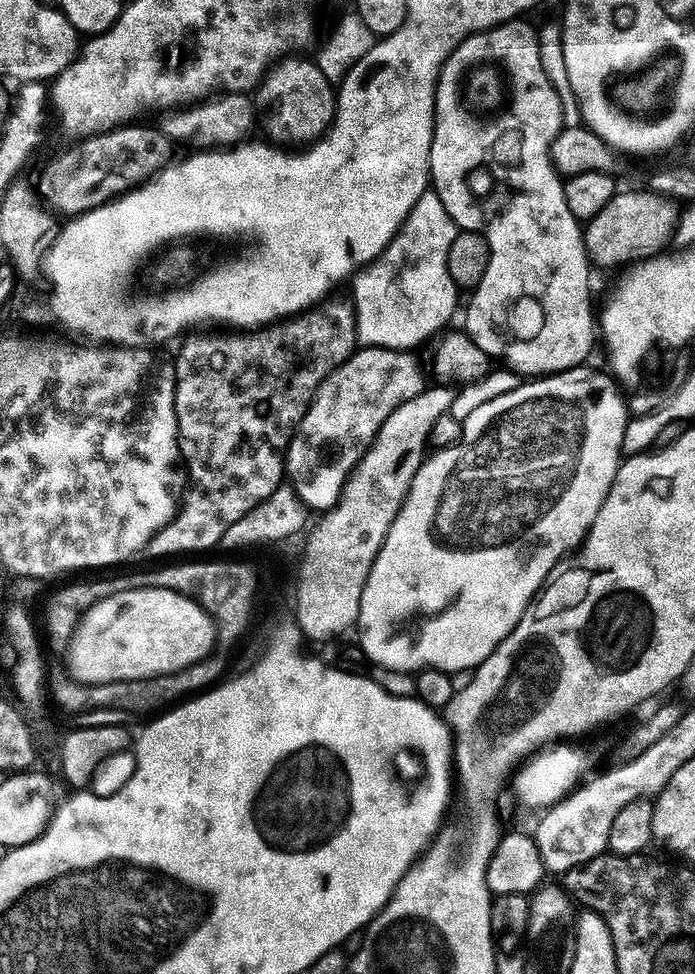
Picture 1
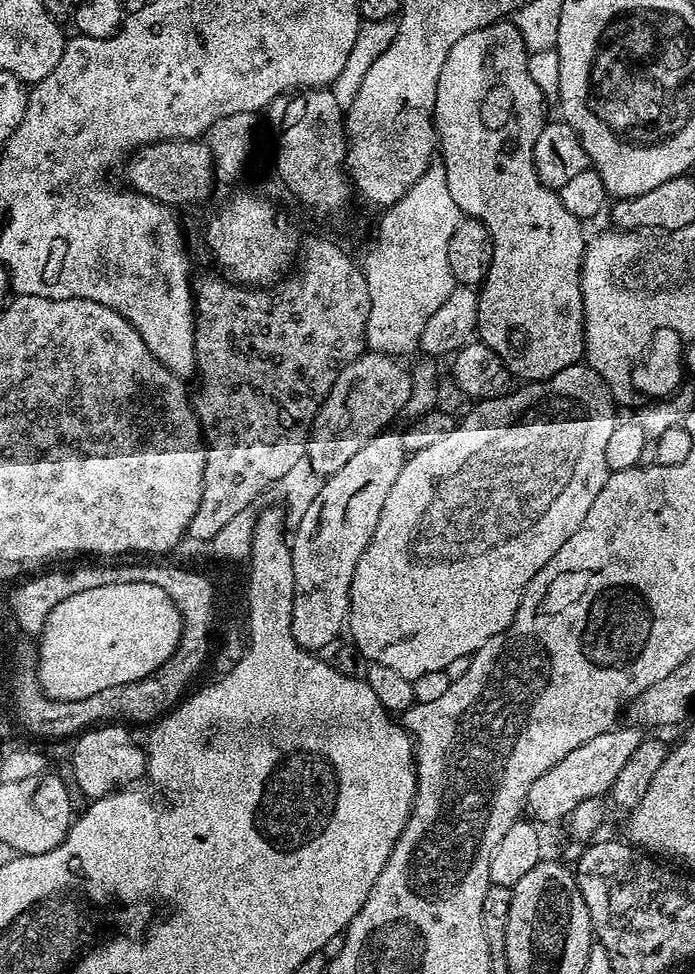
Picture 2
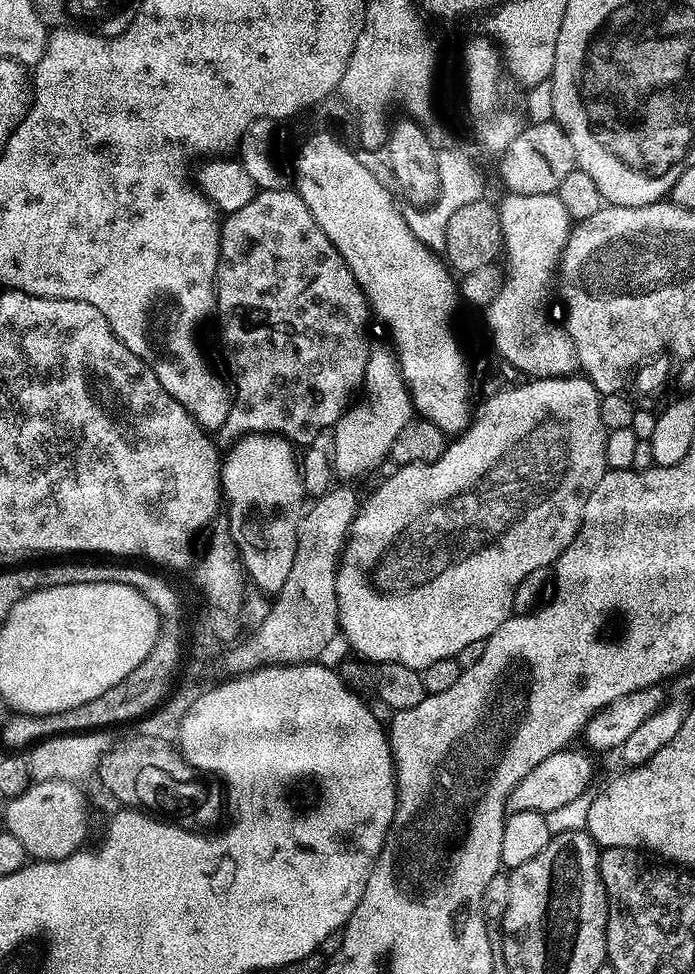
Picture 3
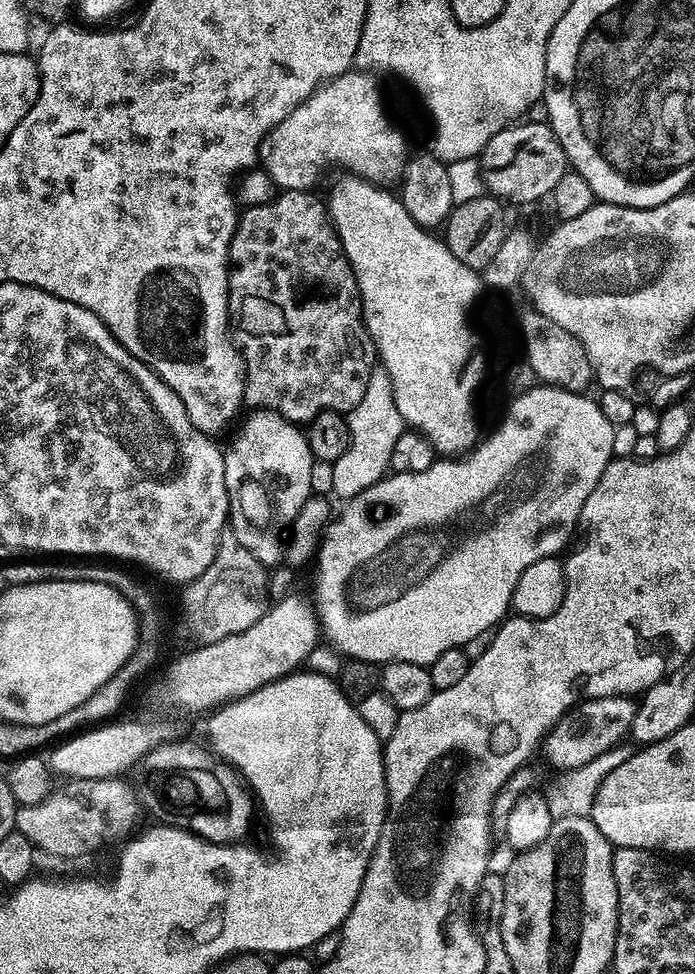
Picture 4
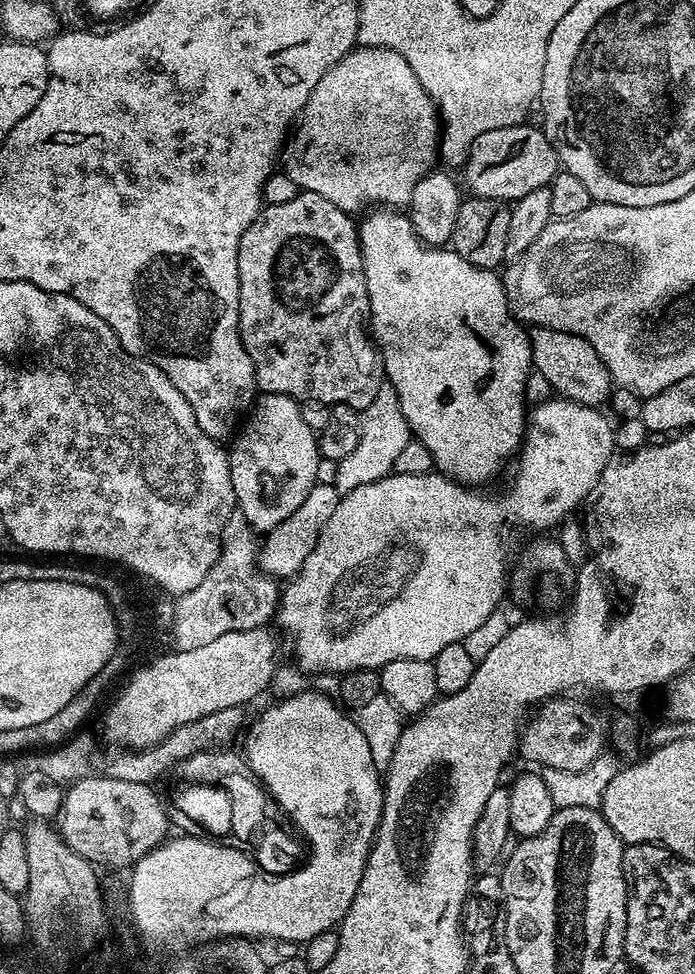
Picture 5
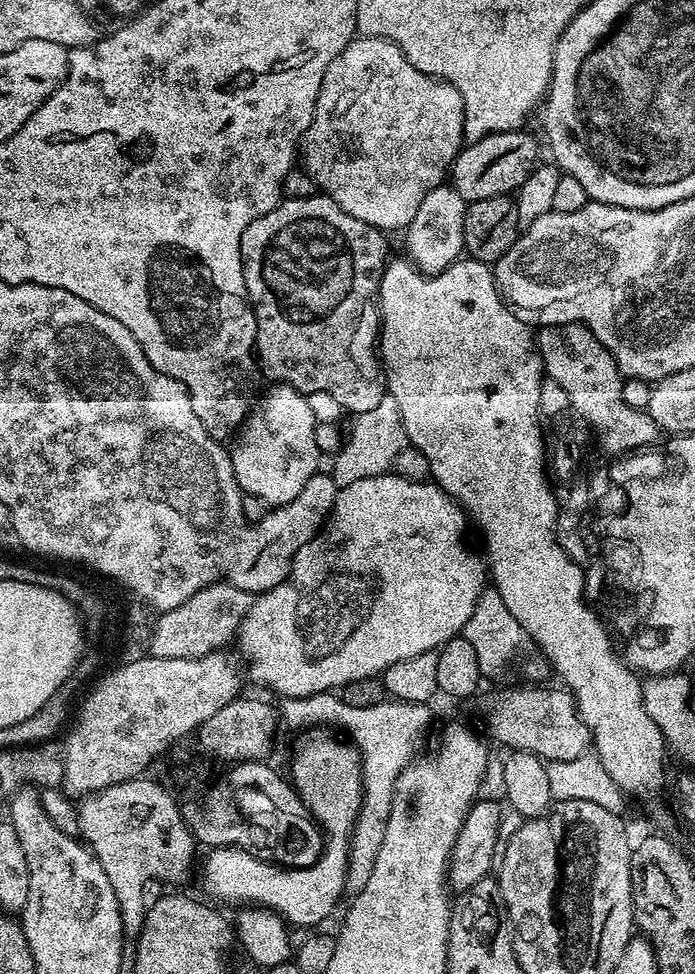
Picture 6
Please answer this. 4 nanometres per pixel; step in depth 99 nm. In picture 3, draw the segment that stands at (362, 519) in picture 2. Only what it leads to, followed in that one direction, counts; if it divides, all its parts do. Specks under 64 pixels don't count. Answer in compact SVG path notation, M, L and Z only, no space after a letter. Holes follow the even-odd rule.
M332 486L322 496L307 505L300 518L294 566L282 590L276 593L272 609L256 628L256 633L240 648L240 660L245 669L262 668L273 664L311 664L316 662L330 638L340 626L336 575L340 569L340 555L348 543L357 513L362 508L352 486Z

